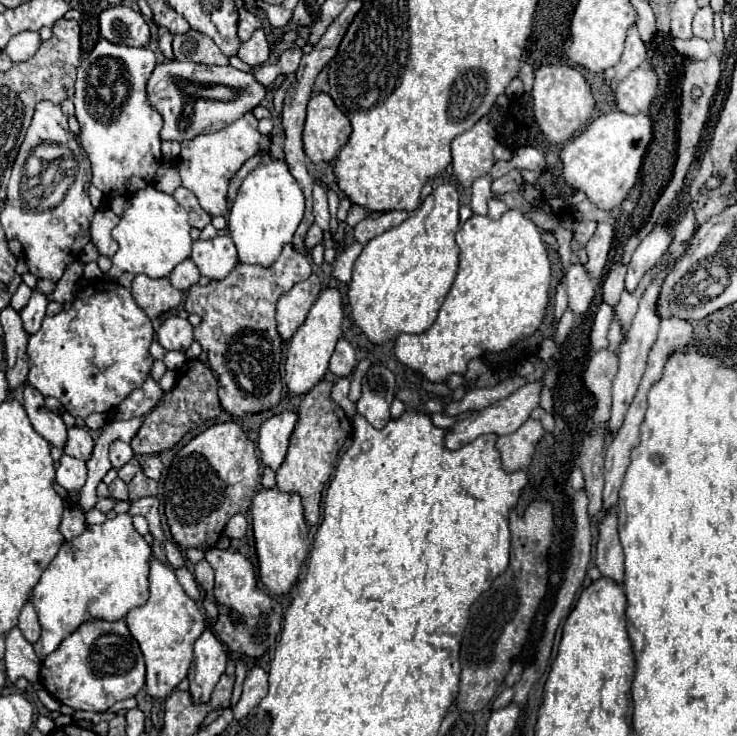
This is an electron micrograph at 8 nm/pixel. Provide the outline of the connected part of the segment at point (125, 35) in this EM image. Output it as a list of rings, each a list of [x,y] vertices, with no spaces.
[[[115,5],[99,15],[99,35],[111,43],[145,47],[151,31],[139,11],[125,5]]]

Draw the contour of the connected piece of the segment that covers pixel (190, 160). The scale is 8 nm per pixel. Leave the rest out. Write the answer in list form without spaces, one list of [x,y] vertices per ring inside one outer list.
[[[245,113],[237,121],[229,123],[227,127],[215,131],[215,133],[203,133],[195,139],[181,143],[181,155],[179,155],[179,171],[183,179],[183,187],[195,193],[201,207],[211,215],[223,215],[227,217],[227,187],[229,179],[239,171],[239,167],[255,153],[269,147],[269,137],[263,137],[257,131],[257,119],[253,113]]]

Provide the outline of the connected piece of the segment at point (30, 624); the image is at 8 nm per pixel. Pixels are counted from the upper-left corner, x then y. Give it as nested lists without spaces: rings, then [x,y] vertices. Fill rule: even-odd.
[[[28,600],[21,609],[17,627],[21,633],[23,633],[23,637],[25,637],[27,641],[31,641],[31,643],[35,643],[40,637],[41,626],[36,610],[30,600]]]

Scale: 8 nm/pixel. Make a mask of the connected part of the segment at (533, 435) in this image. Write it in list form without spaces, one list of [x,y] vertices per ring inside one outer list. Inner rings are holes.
[[[527,419],[515,433],[499,437],[495,447],[501,453],[503,469],[507,473],[515,473],[515,467],[527,467],[531,463],[531,455],[541,435],[543,435],[541,423]]]

